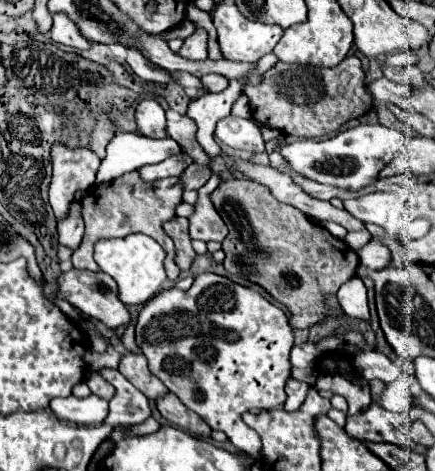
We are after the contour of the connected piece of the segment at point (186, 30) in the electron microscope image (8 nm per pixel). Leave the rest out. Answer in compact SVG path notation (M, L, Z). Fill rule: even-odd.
M184 19L184 21L182 21L180 25L176 25L174 29L166 31L166 33L160 33L160 37L162 37L164 41L170 41L170 39L186 39L186 37L192 35L194 29L196 29L194 23L190 23L188 19Z

